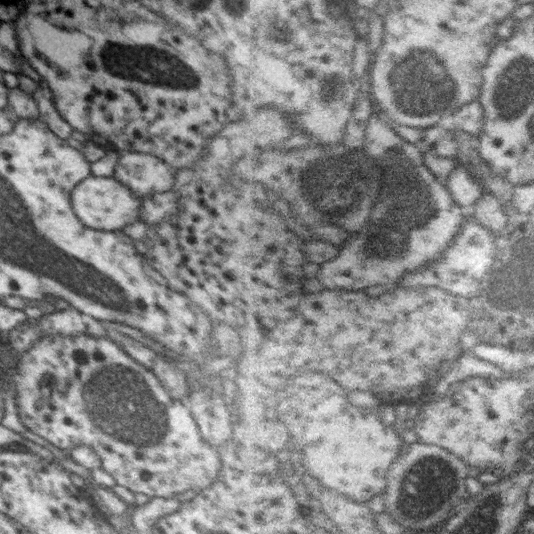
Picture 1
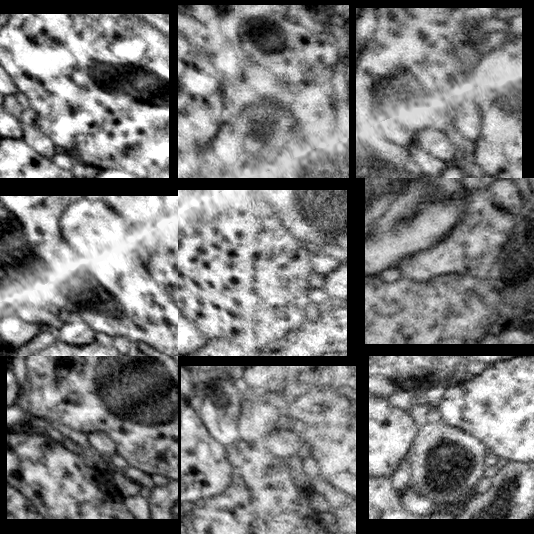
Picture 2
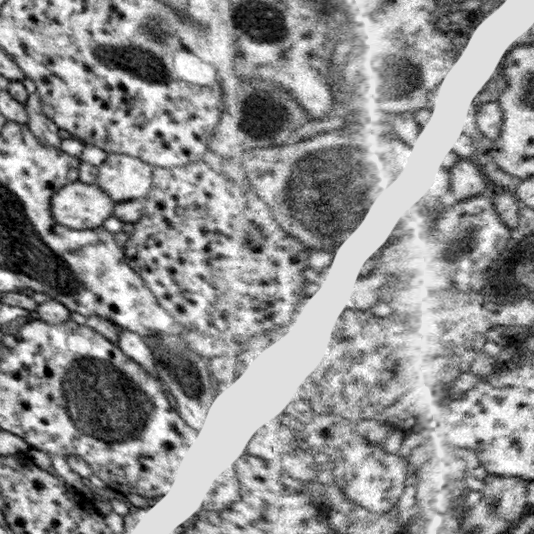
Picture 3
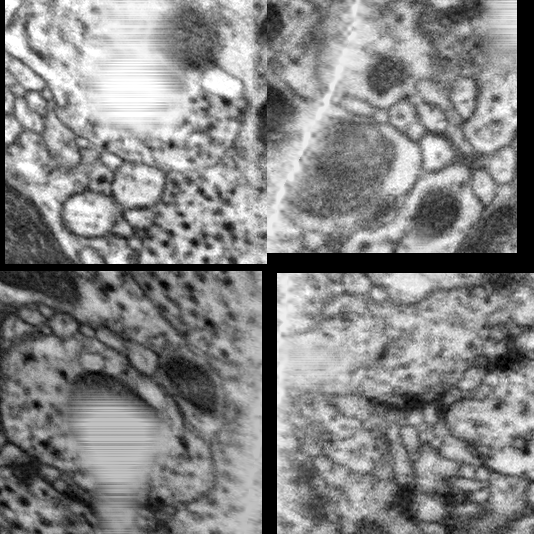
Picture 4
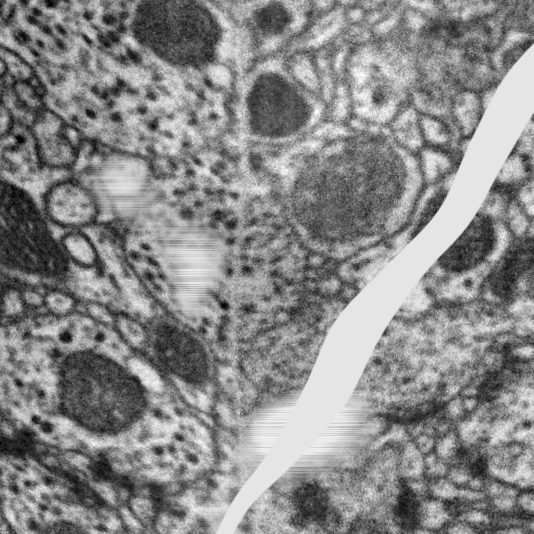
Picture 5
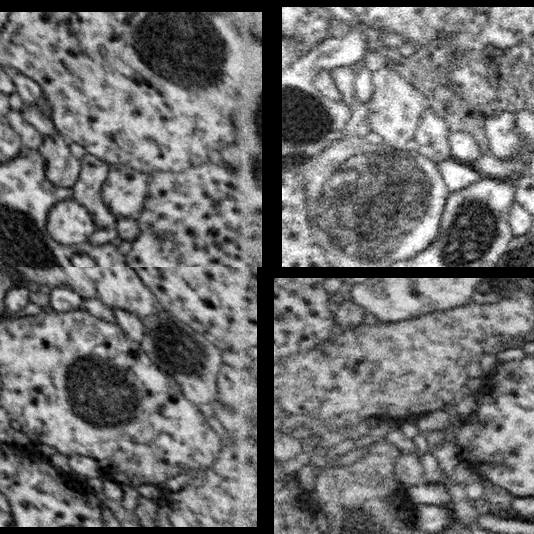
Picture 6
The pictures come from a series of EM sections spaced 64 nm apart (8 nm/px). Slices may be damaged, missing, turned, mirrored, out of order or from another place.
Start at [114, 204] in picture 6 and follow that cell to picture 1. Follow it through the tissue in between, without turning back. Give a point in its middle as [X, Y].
[144, 175]

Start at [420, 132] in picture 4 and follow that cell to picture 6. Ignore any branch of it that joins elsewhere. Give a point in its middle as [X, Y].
[434, 134]

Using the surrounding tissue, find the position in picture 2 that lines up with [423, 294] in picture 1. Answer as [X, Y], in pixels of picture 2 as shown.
[439, 278]

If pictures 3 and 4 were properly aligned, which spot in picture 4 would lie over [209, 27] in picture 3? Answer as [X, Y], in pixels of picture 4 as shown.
[235, 41]

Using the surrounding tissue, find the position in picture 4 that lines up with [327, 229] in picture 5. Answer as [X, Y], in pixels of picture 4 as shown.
[319, 210]

